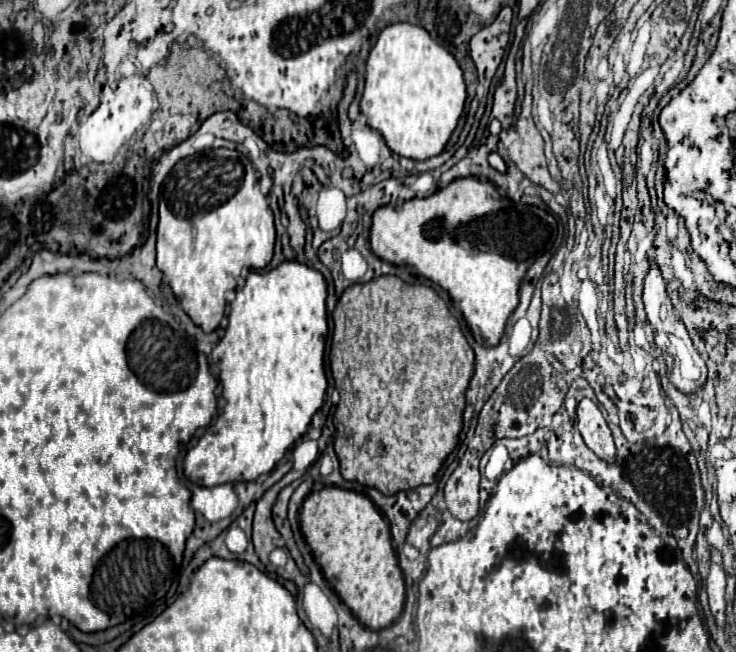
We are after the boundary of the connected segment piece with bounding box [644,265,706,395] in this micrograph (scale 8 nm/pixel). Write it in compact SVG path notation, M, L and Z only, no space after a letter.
M656 265L650 267L650 271L646 275L646 281L644 281L644 307L646 307L648 321L650 321L652 331L654 331L654 343L656 343L656 347L660 349L660 353L666 361L668 381L676 389L680 389L682 393L694 395L706 383L706 363L702 361L696 347L692 345L692 339L688 337L688 331L686 331L684 323L674 313L674 307L672 307L672 303L666 295L666 283L664 283L664 279L660 275L660 269Z

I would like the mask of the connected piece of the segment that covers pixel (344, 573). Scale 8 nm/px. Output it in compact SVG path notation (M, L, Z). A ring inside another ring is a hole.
M342 487L312 491L300 509L300 529L326 581L362 625L378 631L400 617L404 607L404 577L392 547L390 525L366 495Z

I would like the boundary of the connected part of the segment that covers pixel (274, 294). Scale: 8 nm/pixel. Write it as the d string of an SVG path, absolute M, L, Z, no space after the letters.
M284 261L272 271L248 273L246 285L236 291L236 299L230 303L226 333L209 357L212 362L218 362L218 377L226 405L210 427L210 445L188 449L184 455L184 475L194 485L210 487L234 481L254 481L270 473L284 453L308 431L310 419L320 409L326 393L326 333L326 281L320 271L298 261Z

